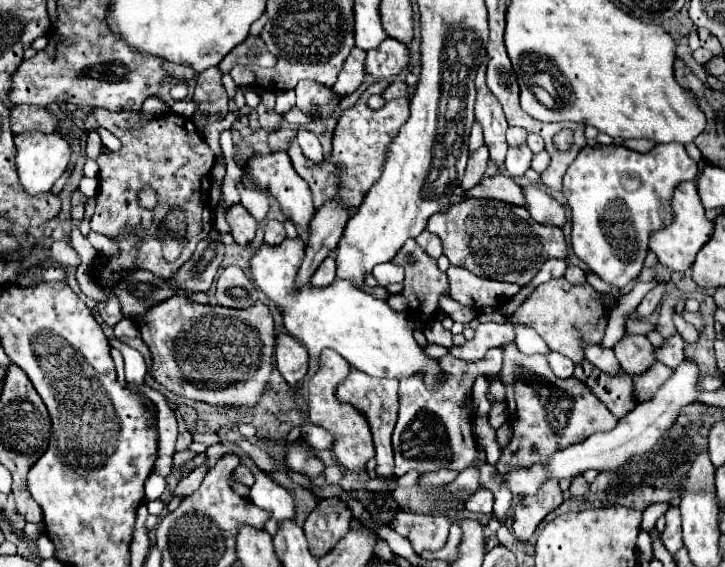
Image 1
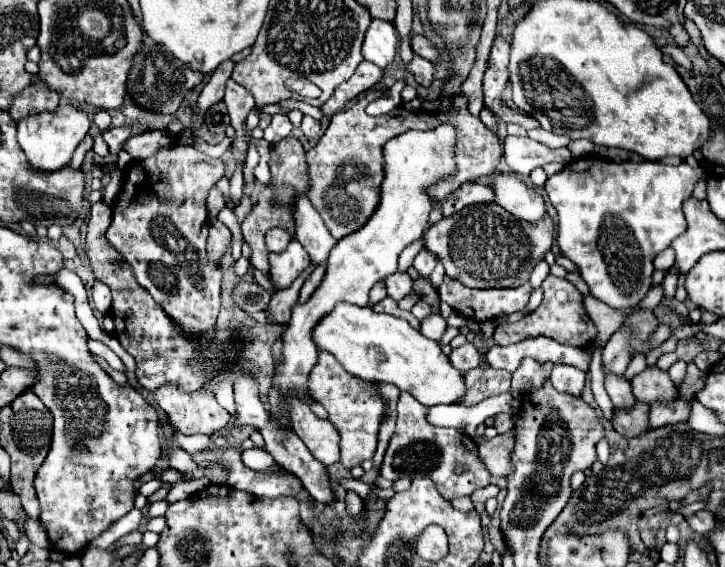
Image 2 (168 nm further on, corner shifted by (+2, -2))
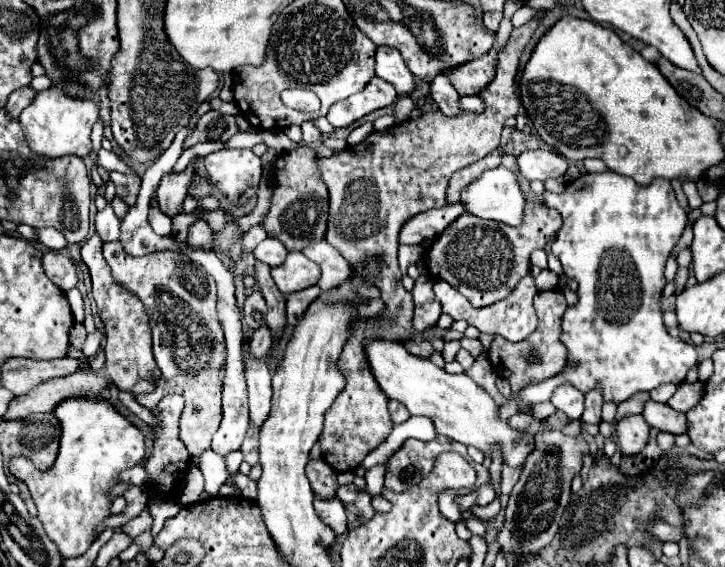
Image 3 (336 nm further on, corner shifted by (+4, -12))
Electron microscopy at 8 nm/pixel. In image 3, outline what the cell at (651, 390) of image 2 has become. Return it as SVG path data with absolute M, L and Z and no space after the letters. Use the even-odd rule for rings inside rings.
M647 400L645 408L643 408L643 418L649 426L653 426L657 430L673 432L673 434L685 432L685 414L673 410L669 404Z

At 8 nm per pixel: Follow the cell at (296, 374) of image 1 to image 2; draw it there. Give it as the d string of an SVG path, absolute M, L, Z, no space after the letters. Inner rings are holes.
M291 398L291 424L293 432L323 466L331 466L339 460L339 434L335 426L331 426L329 420L317 418L299 398Z

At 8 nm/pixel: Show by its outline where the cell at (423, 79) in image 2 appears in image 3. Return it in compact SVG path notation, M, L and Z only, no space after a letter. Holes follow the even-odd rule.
M435 76L431 82L429 82L429 98L439 106L439 110L447 116L453 116L459 112L459 106L457 106L457 100L459 100L459 94L457 90L449 84L449 80L445 76Z

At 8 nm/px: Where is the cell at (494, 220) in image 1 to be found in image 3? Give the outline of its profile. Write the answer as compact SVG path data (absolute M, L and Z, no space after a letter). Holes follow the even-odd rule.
M527 202L525 224L507 226L495 220L483 220L473 214L461 214L427 250L427 266L435 278L447 280L475 308L505 300L521 278L529 274L531 252L545 248L551 236L561 228L561 214L541 202Z

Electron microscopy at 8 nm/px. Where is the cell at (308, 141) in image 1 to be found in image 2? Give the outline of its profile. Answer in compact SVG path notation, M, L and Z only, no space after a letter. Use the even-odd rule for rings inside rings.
M305 116L305 118L303 118L301 130L303 130L303 134L305 134L307 138L319 138L319 136L321 136L321 126L319 126L319 122L317 122L315 118L311 118L311 116Z

